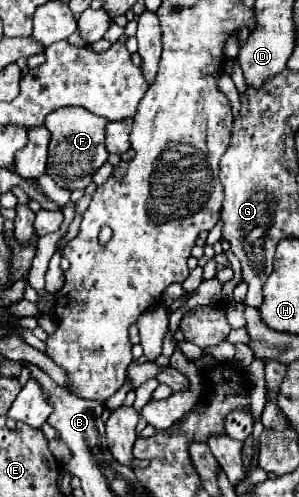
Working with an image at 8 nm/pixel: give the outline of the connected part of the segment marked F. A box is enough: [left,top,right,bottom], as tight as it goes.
[46,107,108,189]

